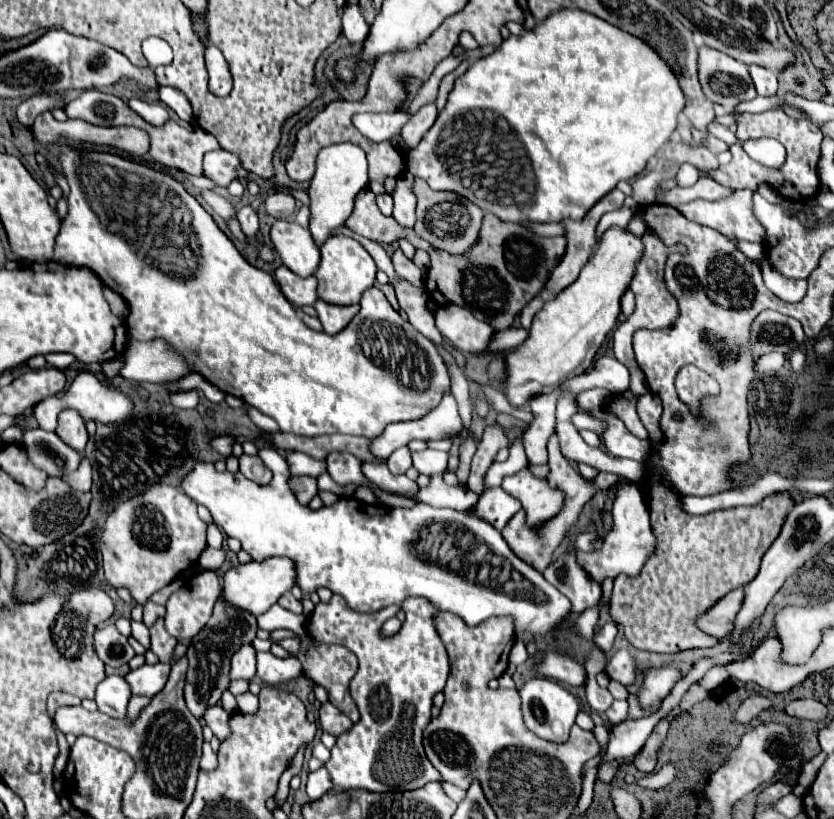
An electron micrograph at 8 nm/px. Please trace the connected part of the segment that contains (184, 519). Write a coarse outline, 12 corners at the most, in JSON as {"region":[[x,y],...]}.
{"region":[[180,488],[116,506],[108,582],[144,604],[192,568],[206,524]]}

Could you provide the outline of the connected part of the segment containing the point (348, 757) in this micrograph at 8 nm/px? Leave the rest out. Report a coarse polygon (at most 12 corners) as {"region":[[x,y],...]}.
{"region":[[424,598],[306,620],[360,664],[360,722],[326,762],[334,788],[416,790],[440,780],[422,748],[448,654]]}

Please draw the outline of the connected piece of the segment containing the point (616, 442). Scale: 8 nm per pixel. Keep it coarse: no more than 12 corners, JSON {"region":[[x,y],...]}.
{"region":[[592,414],[608,420],[602,446],[610,456],[646,462],[650,442],[626,430],[616,416]]}

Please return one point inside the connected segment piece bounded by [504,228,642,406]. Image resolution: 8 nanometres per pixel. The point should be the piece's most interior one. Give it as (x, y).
(566, 334)

